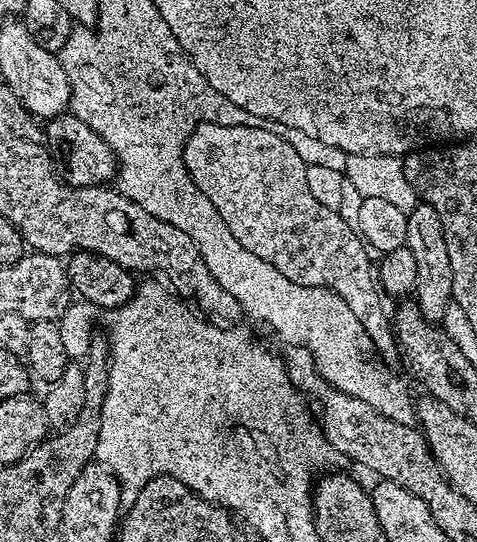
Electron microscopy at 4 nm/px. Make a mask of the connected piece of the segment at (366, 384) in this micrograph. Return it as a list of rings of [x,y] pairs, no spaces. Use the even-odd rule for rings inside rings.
[[[165,22],[156,23],[151,27],[151,32],[150,38],[142,41],[142,49],[138,49],[138,45],[136,49],[134,45],[130,45],[130,49],[120,49],[119,60],[98,61],[98,35],[91,28],[76,27],[58,54],[72,88],[70,112],[82,119],[86,127],[98,131],[98,135],[102,135],[102,139],[108,142],[116,157],[118,168],[114,181],[120,192],[138,203],[142,211],[150,211],[150,215],[178,227],[178,231],[186,231],[186,235],[190,235],[190,239],[194,239],[200,249],[206,267],[210,267],[210,275],[214,275],[214,279],[218,279],[218,283],[222,283],[222,287],[230,291],[234,299],[238,299],[241,310],[247,316],[249,313],[254,320],[269,325],[281,337],[281,342],[306,347],[314,359],[316,370],[331,385],[338,387],[338,391],[346,391],[346,395],[363,399],[370,403],[370,407],[374,407],[374,411],[394,419],[394,423],[413,424],[416,421],[414,397],[404,390],[403,383],[392,374],[393,370],[376,356],[370,335],[366,335],[366,327],[358,323],[354,311],[346,307],[343,299],[334,291],[323,289],[321,285],[302,287],[302,283],[290,283],[290,279],[286,279],[286,275],[282,275],[278,267],[270,267],[266,259],[258,259],[254,251],[246,251],[246,247],[242,247],[242,243],[238,243],[238,239],[230,235],[230,227],[222,223],[222,215],[214,211],[214,203],[210,203],[210,199],[206,199],[206,195],[198,191],[184,166],[184,144],[194,127],[203,121],[219,125],[258,127],[262,124],[262,118],[250,115],[250,111],[242,111],[242,107],[218,95],[218,91],[214,91],[214,87],[206,83],[198,67],[194,67],[192,60],[182,51],[178,39],[174,39]],[[88,45],[92,45],[92,61],[76,61],[80,53],[82,59],[84,55],[90,55]]]

